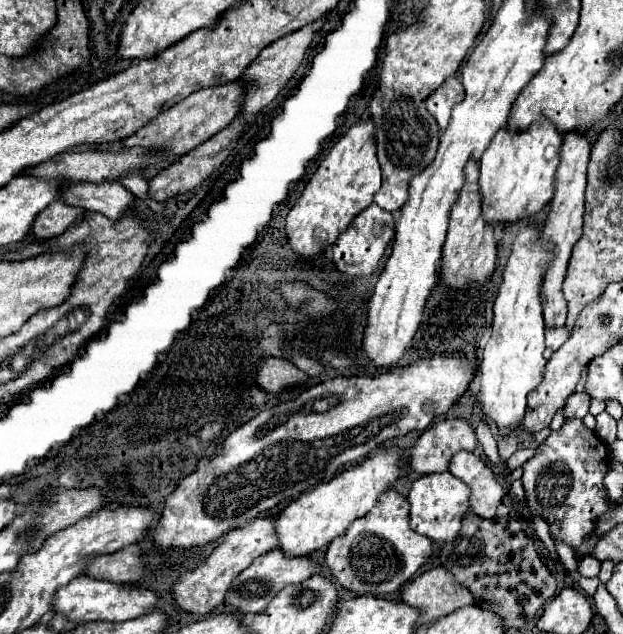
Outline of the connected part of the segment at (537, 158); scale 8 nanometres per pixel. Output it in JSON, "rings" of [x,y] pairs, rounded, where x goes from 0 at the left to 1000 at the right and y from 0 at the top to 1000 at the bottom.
{"rings":[[[865,189],[843,208],[820,211],[804,202],[785,233],[772,246],[769,300],[775,309],[775,344],[791,356],[811,356],[833,347],[849,347],[868,334],[888,312],[891,268],[897,262],[904,218],[884,192]]]}

